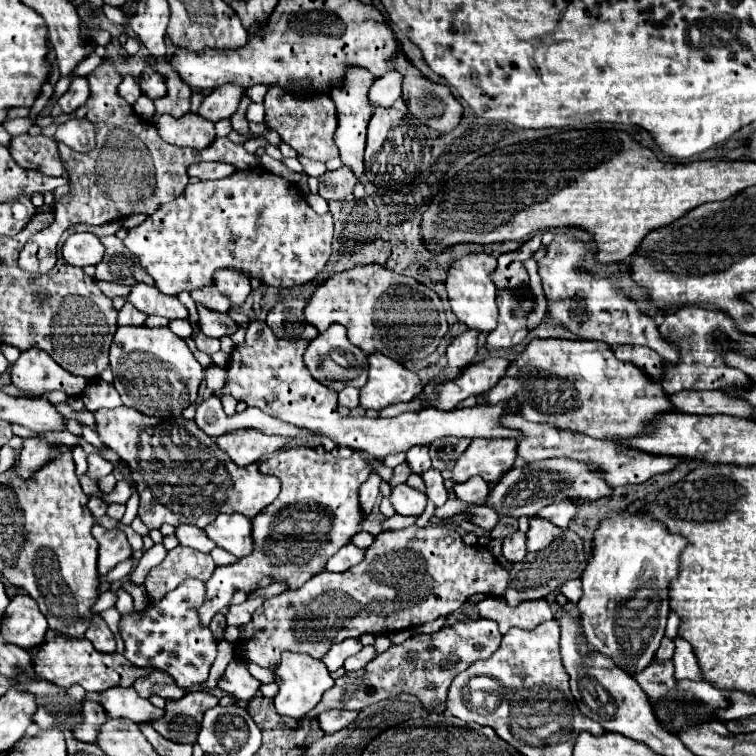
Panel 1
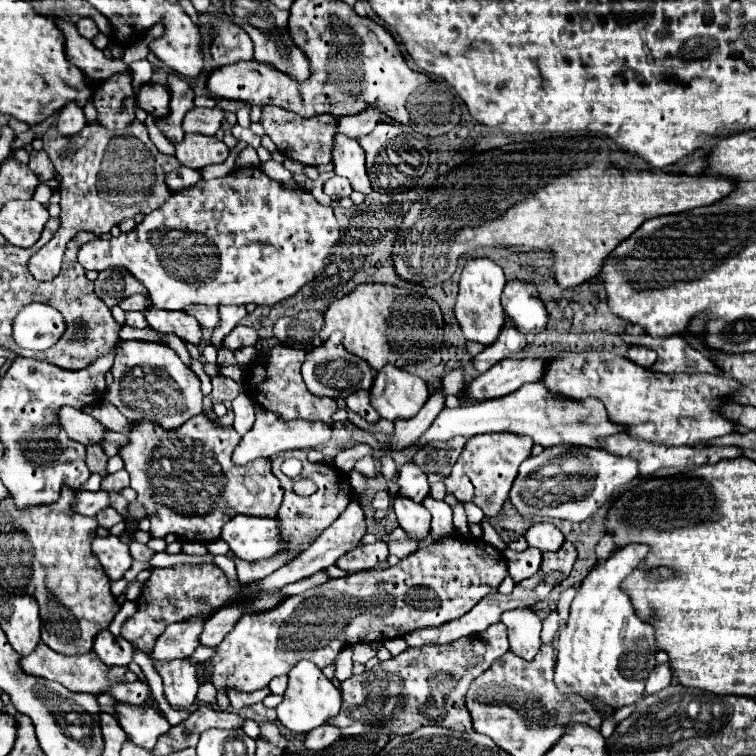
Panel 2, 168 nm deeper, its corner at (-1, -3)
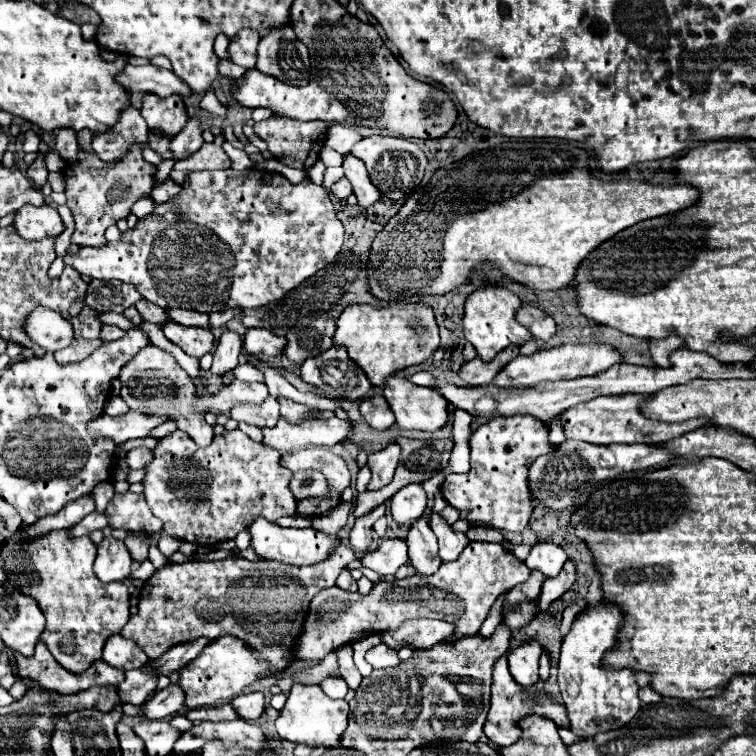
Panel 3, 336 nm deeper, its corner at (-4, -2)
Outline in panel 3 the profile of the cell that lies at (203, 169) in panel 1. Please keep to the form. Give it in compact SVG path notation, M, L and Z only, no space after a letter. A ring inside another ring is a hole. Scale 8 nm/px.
M167 178L167 180L163 180L163 182L157 184L157 188L153 190L151 198L153 198L157 204L161 204L161 202L167 202L167 198L179 194L181 188L183 188L181 184L177 184L177 182L173 182L171 178Z

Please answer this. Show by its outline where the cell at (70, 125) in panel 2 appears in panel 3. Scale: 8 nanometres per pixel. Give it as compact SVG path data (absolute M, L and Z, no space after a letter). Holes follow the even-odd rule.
M71 128L57 130L55 150L63 160L77 160L77 132L73 132Z

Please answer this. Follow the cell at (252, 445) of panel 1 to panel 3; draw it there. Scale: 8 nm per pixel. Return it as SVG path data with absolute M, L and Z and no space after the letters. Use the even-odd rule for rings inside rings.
M337 416L327 420L287 422L279 418L273 428L263 428L263 444L279 452L293 452L307 446L333 446L349 436L351 424Z

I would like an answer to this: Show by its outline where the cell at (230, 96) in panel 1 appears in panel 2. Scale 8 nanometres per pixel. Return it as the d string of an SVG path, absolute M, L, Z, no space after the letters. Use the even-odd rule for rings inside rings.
M194 107L190 113L186 113L182 129L184 133L200 133L200 135L216 135L216 131L222 125L222 109L204 109L204 107Z

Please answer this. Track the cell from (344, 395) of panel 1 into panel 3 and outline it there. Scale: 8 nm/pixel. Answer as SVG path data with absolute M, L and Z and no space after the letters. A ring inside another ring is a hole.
M381 394L361 398L359 400L359 412L365 418L365 422L377 430L385 430L395 422L395 416L389 408L389 404L383 400Z

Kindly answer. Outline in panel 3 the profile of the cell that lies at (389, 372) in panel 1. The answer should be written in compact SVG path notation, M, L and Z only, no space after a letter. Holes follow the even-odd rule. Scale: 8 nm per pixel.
M389 376L383 396L395 414L399 428L439 430L447 422L447 400L427 386L417 386L403 376Z

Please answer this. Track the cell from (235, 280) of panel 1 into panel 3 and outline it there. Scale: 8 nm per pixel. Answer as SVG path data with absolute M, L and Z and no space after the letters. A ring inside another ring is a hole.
M225 328L225 332L217 338L217 344L215 344L215 350L213 350L211 372L221 376L223 372L235 368L239 352L241 352L241 336L237 332Z

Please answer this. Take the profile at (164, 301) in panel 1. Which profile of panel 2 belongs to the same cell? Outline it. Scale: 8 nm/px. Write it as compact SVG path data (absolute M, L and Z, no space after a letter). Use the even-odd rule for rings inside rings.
M150 307L144 315L146 315L146 321L150 323L150 327L158 333L176 335L182 341L188 341L192 345L200 345L200 341L202 341L202 329L200 329L198 321L190 315L186 315L184 311L164 311L164 309Z

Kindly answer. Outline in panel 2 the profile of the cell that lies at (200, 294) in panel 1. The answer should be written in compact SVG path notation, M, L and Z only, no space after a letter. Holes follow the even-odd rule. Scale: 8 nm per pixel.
M190 305L190 307L186 307L184 311L186 311L188 315L192 315L192 317L200 323L200 327L204 327L204 329L214 329L214 327L218 325L218 321L220 321L218 309L214 309L214 307Z

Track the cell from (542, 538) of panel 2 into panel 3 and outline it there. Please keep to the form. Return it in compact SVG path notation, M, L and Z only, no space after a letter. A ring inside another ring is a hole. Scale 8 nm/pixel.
M537 542L535 546L531 546L531 552L529 552L525 564L529 568L541 570L547 578L551 578L551 576L559 574L565 560L567 560L567 554L565 554L565 548L561 544Z

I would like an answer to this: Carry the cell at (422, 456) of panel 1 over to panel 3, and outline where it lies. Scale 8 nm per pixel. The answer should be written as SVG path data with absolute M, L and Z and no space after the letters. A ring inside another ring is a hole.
M411 482L403 486L393 498L391 498L391 516L399 524L409 524L423 516L427 508L427 494L423 490L421 482Z

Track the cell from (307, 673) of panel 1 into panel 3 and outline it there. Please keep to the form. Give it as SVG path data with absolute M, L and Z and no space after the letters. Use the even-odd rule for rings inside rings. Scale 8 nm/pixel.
M295 682L287 696L285 708L279 712L279 718L275 720L275 726L281 738L295 744L339 746L339 738L347 728L347 714L349 714L349 704L345 700L329 698L321 686Z

